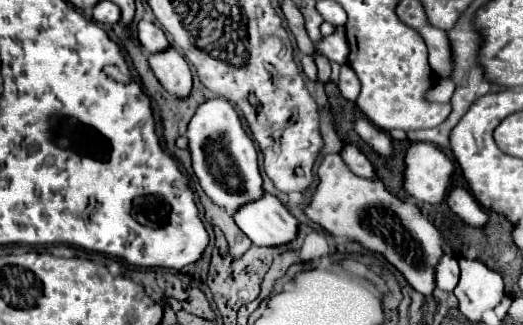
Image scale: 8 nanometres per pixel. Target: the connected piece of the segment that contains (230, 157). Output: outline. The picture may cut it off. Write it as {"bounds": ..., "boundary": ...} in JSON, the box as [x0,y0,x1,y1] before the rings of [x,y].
{"bounds":[187,99,263,215],"boundary":[[[209,99],[201,103],[189,123],[187,139],[193,159],[193,171],[205,195],[213,203],[217,203],[219,207],[227,209],[233,215],[237,213],[237,207],[261,199],[263,179],[257,165],[257,151],[229,101]]]}

